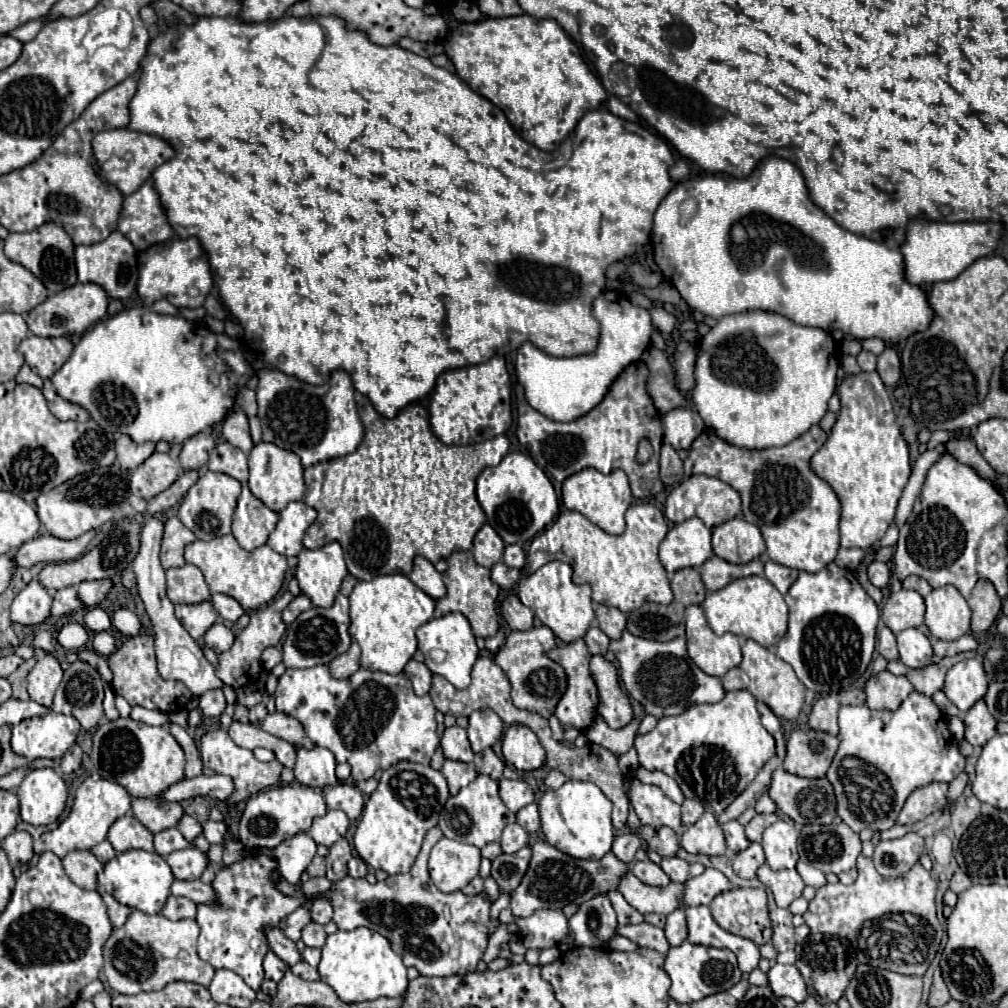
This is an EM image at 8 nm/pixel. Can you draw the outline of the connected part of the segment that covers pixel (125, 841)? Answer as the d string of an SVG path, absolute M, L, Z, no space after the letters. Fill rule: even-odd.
M134 816L118 818L108 830L108 840L116 852L124 852L130 848L154 852L152 832L146 826L142 826Z

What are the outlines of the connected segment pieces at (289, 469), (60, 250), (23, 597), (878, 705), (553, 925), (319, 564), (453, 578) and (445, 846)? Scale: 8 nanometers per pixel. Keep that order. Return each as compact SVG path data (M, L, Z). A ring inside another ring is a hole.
M262 440L262 442L254 444L254 448L250 450L248 466L250 466L248 486L258 500L262 500L266 506L270 506L270 510L280 512L288 506L288 502L304 498L304 492L306 492L306 484L302 478L304 468L300 464L300 458L294 452L278 448L274 444Z
M48 222L38 226L32 232L10 232L10 236L4 240L4 254L12 262L26 266L36 278L40 278L50 294L56 294L58 290L64 290L76 284L74 242L70 240L70 236L64 232L60 224Z
M32 580L14 598L10 608L10 618L12 622L22 626L38 626L50 618L50 606L52 606L52 596L48 594L48 590L38 580Z
M888 670L870 676L866 682L866 702L874 710L896 710L902 700L914 690L906 676L896 676Z
M536 910L528 918L516 918L520 926L520 940L526 948L552 948L558 946L558 938L564 938L568 930L568 918L562 910Z
M330 542L318 550L304 548L298 554L296 578L302 594L306 594L314 606L330 608L346 574L344 554L338 542Z
M454 552L448 558L448 570L442 574L442 578L444 578L448 592L444 598L436 600L434 616L440 618L442 614L448 614L448 612L462 612L468 618L468 622L472 624L472 630L476 636L480 636L480 638L494 636L498 632L496 600L498 600L500 586L496 582L492 582L490 570L476 564L472 552Z
M442 838L428 860L430 878L442 892L462 890L480 870L480 850L450 838Z

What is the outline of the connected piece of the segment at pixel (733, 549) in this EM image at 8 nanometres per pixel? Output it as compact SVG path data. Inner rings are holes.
M732 518L712 530L714 554L730 564L748 564L766 552L760 530L744 518Z

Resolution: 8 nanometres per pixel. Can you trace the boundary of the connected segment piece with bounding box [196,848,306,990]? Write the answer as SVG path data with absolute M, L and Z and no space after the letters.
M258 848L250 852L244 860L222 866L212 882L216 902L198 904L198 956L214 968L228 968L236 972L252 990L260 990L260 984L264 982L262 960L270 950L264 930L270 926L280 928L280 922L290 912L306 904L306 898L288 896L276 888L276 880L272 880L272 874L276 870L278 862L272 856L272 848Z

